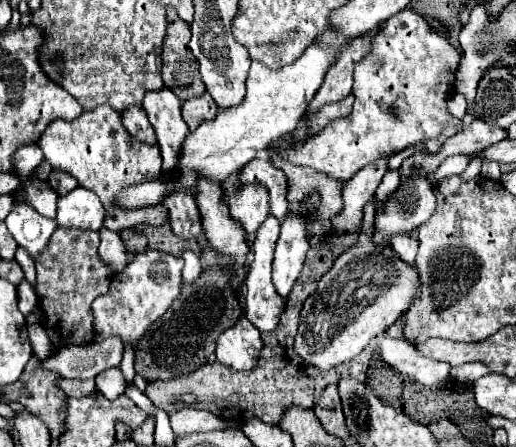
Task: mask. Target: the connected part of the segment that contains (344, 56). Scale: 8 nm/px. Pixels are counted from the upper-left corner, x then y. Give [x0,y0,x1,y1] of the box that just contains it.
[308,32,374,114]

